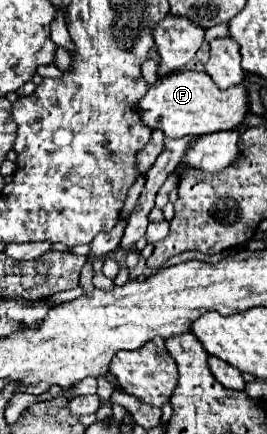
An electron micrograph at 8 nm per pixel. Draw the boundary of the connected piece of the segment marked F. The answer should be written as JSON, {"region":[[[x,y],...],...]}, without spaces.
{"region":[[[178,71],[158,77],[158,81],[148,87],[148,93],[136,103],[134,109],[140,113],[144,125],[150,129],[160,129],[166,137],[176,139],[184,135],[208,135],[216,131],[238,129],[244,113],[248,111],[248,97],[242,85],[220,91],[208,73]]]}

